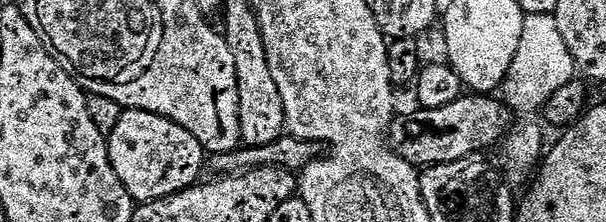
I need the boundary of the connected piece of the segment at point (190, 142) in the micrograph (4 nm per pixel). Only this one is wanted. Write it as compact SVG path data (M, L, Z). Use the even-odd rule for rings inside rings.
M128 108L122 111L119 116L123 121L123 126L135 126L141 130L127 130L127 138L121 138L119 144L107 144L107 158L120 178L121 183L126 187L126 195L136 203L150 202L154 199L152 191L139 192L143 188L143 183L150 176L155 176L159 172L159 167L163 164L163 156L167 159L167 164L175 168L176 172L183 176L173 186L175 192L182 192L198 181L197 176L201 162L199 158L204 157L204 147L198 142L195 134L157 112L151 113L141 109ZM117 146L117 150L115 148Z

